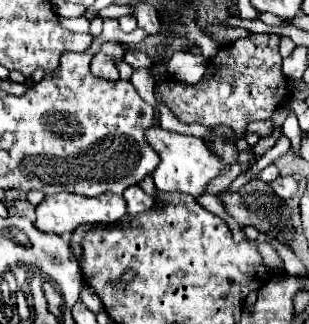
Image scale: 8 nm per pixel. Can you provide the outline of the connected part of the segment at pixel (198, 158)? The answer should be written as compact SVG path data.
M150 126L150 128L146 128L146 140L160 156L160 164L152 172L154 184L160 192L182 192L182 194L190 194L190 196L200 196L200 194L204 194L206 184L212 178L216 178L222 172L222 168L226 168L218 160L218 156L212 150L208 150L208 146L202 142L202 138L182 136L182 134L164 130L160 126Z

